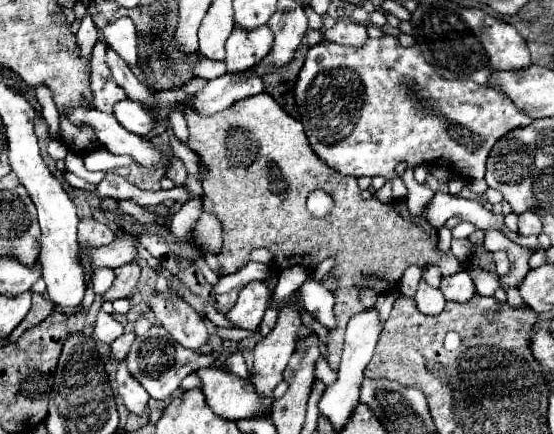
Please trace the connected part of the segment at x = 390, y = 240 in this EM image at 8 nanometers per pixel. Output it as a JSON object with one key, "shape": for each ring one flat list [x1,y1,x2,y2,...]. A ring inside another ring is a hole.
{"shape":[[259,93,255,97,243,99,235,105,231,105,227,111,221,111,211,117,197,115,193,109,185,113,187,125,189,125,189,147,201,157,203,165,207,167,207,177,201,179,203,183,203,209,213,213,223,227,223,247,217,255,219,271,223,275,233,275,239,269,243,269,249,263,249,253,253,249,267,249,273,255,273,267,277,271,283,271,293,265,301,265,307,271,315,271,315,267,327,259,335,259,335,267,331,273,337,279,335,293,335,317,337,327,329,329,327,337,327,351,329,351,329,365,333,371,339,369,341,359,341,347,343,347,343,331,351,319,351,315,367,311,367,307,359,301,361,289,371,289,373,293,387,293,395,291,405,269,411,265,427,267,437,265,443,277,455,275,465,269,465,265,451,253,439,251,439,235,437,229,427,223,425,209,421,215,411,215,405,201,395,203,381,203,379,199,361,199,361,191,357,187,355,177,339,175,335,169,327,167,315,151,311,149,307,135,303,131,303,125,293,119,289,113,285,113,275,99,267,93],[315,189,327,191,335,199,335,209,331,215,325,215,323,219,315,219,307,207,307,195]]}

